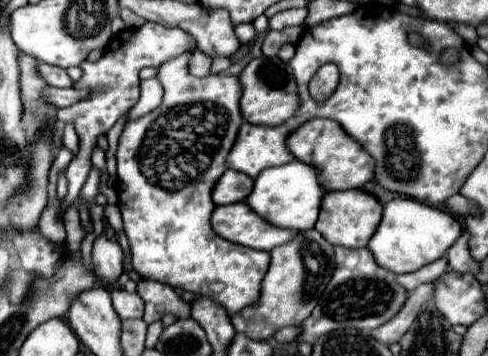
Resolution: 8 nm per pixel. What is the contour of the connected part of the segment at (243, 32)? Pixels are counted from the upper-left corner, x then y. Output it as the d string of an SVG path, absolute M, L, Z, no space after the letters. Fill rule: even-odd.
M243 24L243 26L237 26L235 28L235 34L239 38L241 44L249 44L253 38L255 38L255 30L253 30L253 24Z

